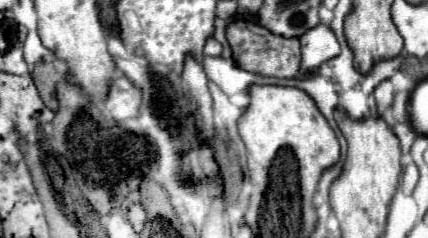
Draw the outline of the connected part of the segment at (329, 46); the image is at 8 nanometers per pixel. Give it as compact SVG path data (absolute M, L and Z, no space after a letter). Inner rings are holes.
M319 23L317 27L311 27L311 31L305 31L299 41L303 55L301 73L317 73L325 61L339 55L339 41L329 25Z

